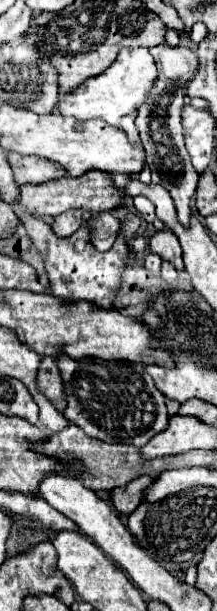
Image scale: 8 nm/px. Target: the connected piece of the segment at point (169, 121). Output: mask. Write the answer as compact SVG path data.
M185 37L179 41L177 47L157 45L157 47L149 49L159 67L159 79L155 81L155 87L151 89L149 99L139 109L139 115L135 121L139 127L139 135L141 135L145 153L147 153L147 163L151 167L153 181L167 187L167 191L171 193L171 197L175 201L177 215L179 215L181 223L187 223L187 219L189 219L189 213L191 213L189 203L191 203L191 197L195 195L197 179L199 179L199 173L191 167L191 159L189 159L185 143L183 143L183 127L181 127L183 97L187 91L187 83L191 81L191 77L197 71L195 47L197 47L197 43L193 43L189 37Z

